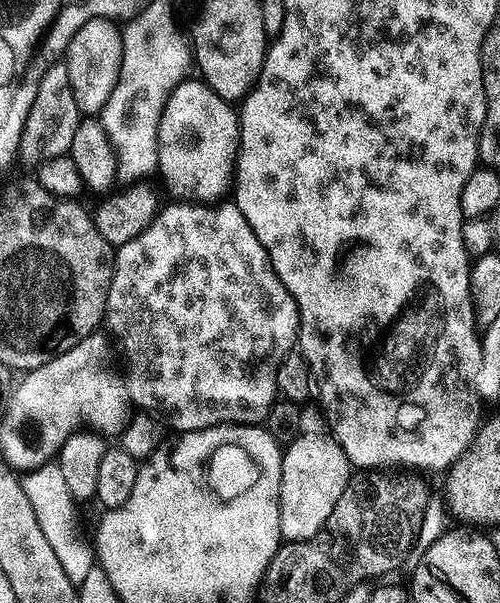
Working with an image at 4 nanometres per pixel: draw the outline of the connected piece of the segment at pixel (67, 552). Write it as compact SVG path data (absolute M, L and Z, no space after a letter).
M56 464L40 466L38 470L28 471L20 479L23 492L27 492L27 500L31 500L31 509L35 511L35 520L39 520L39 528L43 528L43 536L47 536L47 544L59 556L59 564L63 564L63 572L72 582L80 583L87 577L87 572L95 564L95 550L87 539L81 535L81 526L77 523L78 503L67 489L67 479Z

